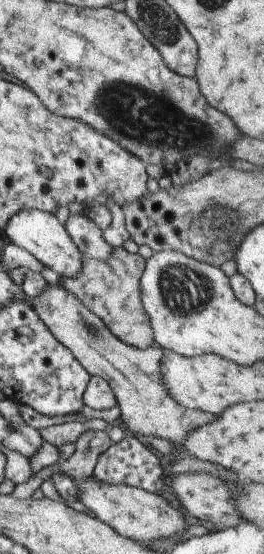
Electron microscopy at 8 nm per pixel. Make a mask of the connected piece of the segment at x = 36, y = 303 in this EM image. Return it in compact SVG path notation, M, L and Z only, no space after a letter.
M47 285L28 302L51 335L71 352L88 375L99 376L109 384L119 407L119 417L129 433L161 437L180 448L188 432L216 419L209 412L179 405L168 394L160 377L162 348L159 346L154 344L145 349L137 349L123 343L92 311L59 285Z

